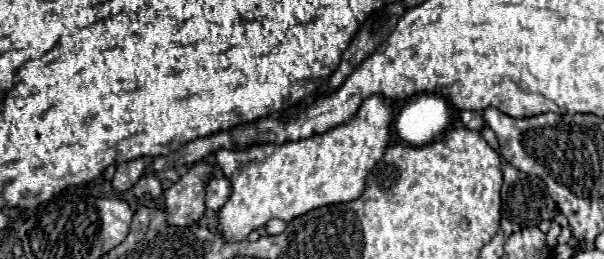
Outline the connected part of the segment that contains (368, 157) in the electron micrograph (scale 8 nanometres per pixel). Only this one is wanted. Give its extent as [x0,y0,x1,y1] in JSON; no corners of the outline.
[216,95,392,241]

